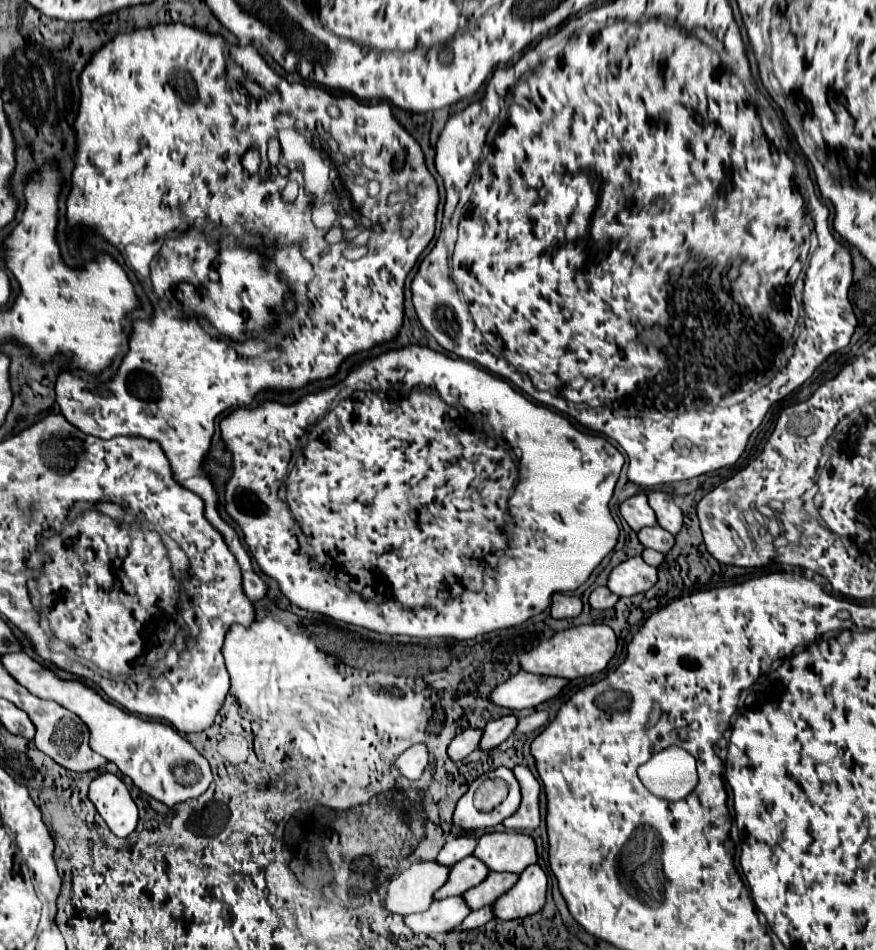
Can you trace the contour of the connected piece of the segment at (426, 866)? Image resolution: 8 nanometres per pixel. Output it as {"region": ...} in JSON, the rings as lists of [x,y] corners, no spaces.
{"region":[[[435,861],[413,863],[409,869],[393,877],[387,885],[383,909],[389,913],[421,913],[433,903],[433,893],[447,881],[449,867],[435,865]]]}

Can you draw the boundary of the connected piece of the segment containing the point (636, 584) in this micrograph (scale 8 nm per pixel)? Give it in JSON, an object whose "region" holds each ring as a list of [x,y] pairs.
{"region":[[[631,557],[609,573],[607,587],[619,597],[631,597],[651,589],[657,581],[657,569],[647,565],[641,557]]]}

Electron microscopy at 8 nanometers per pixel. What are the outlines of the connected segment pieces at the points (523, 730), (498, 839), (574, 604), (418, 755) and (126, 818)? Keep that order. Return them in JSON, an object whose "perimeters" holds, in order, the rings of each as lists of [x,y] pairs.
{"perimeters":[[[[535,711],[523,719],[517,721],[517,727],[513,733],[521,733],[521,735],[529,735],[533,731],[537,731],[541,725],[547,723],[547,713],[545,711]]],[[[495,831],[477,841],[473,857],[485,863],[489,871],[521,873],[537,861],[537,851],[535,841],[525,833]]],[[[555,595],[553,603],[551,603],[551,617],[553,619],[569,619],[569,617],[577,617],[583,609],[583,603],[579,597],[575,595]]],[[[413,745],[409,747],[405,753],[401,753],[401,757],[395,761],[395,767],[399,769],[399,773],[411,781],[417,781],[425,769],[427,763],[427,751],[423,745]]],[[[101,773],[89,785],[89,799],[117,837],[129,837],[137,827],[137,805],[125,783],[111,773]]]]}

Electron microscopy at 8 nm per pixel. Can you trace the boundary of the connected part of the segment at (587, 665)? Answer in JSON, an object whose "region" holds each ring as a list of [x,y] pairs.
{"region":[[[597,623],[597,625],[579,625],[565,631],[557,631],[551,639],[539,643],[531,651],[525,651],[519,655],[519,667],[527,673],[537,675],[553,675],[563,679],[577,679],[587,677],[593,673],[599,673],[607,667],[611,657],[617,649],[617,637],[611,627]]]}

